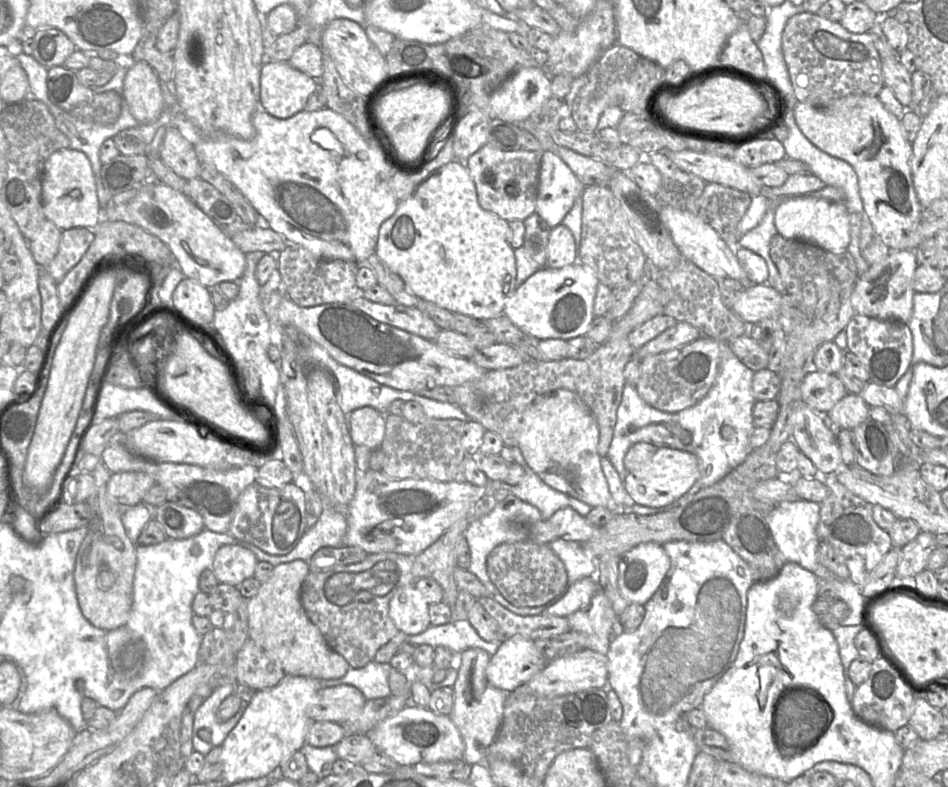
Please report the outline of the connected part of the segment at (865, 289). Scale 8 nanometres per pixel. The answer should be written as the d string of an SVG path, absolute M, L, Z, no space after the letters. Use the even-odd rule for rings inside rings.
M914 250L891 251L882 261L870 265L869 269L860 275L854 285L851 296L852 306L856 313L885 320L897 320L907 323L913 313L913 276L918 263Z

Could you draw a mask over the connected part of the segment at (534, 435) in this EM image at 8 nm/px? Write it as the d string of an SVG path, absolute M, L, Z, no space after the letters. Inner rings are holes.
M557 389L555 391L543 394L538 396L524 411L522 416L522 421L520 424L520 434L518 439L518 446L521 450L527 464L529 467L550 487L552 487L555 490L558 490L560 492L566 493L578 500L581 500L587 504L589 504L592 507L596 506L604 506L609 508L614 512L614 514L617 514L618 508L623 508L621 506L618 506L612 499L611 493L609 491L609 487L606 481L606 478L604 476L603 470L601 468L601 456L599 455L597 451L599 443L599 427L597 424L597 421L589 409L589 407L581 400L581 398L574 392L567 390L567 389Z

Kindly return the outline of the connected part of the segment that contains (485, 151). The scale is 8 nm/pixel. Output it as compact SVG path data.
M489 143L464 161L476 186L480 206L507 222L524 221L536 209L540 165L543 150L503 151Z

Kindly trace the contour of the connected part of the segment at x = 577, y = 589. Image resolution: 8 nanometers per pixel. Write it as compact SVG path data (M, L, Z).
M595 576L579 579L570 586L566 595L559 602L551 605L541 615L567 617L586 606L598 590Z

